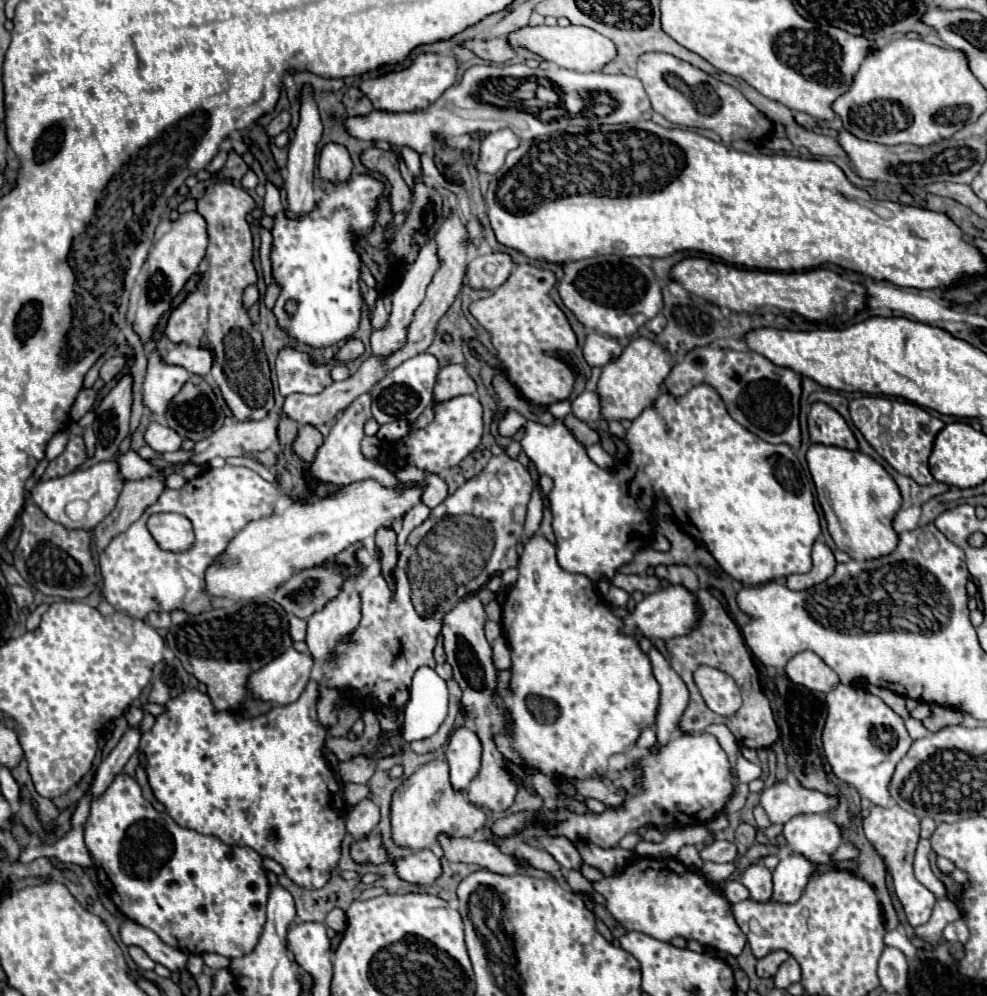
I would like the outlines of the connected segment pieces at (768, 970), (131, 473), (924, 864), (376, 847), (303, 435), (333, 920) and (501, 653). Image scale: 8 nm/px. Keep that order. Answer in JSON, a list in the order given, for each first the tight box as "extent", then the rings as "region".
[{"extent":[757,950,791,978],"region":[[[775,950],[775,952],[767,954],[765,958],[759,958],[759,960],[757,960],[757,974],[759,974],[761,978],[771,978],[771,976],[775,976],[779,964],[783,964],[789,956],[791,956],[791,954],[785,952],[785,950]]]},{"extent":[117,450,151,480],"region":[[[127,450],[125,454],[117,452],[117,462],[121,466],[121,474],[125,480],[143,480],[151,476],[151,462],[141,458],[135,450]]]},{"extent":[913,840,947,898],"region":[[[919,840],[919,846],[917,846],[917,852],[915,852],[915,860],[913,860],[913,868],[915,868],[915,878],[927,886],[937,898],[945,898],[947,892],[945,892],[945,886],[943,882],[933,874],[931,866],[929,866],[929,860],[927,860],[927,854],[931,850],[931,844],[929,840]]]},{"extent":[351,834,385,862],"region":[[[371,834],[365,840],[353,840],[351,844],[351,856],[357,862],[385,862],[383,858],[383,844],[379,842],[379,834]]]},{"extent":[293,426,323,462],"region":[[[299,426],[299,434],[293,442],[293,452],[305,460],[305,462],[313,462],[317,450],[321,448],[323,444],[323,436],[317,428],[313,426]]]},{"extent":[325,908,347,932],"region":[[[333,908],[325,920],[327,926],[331,926],[335,932],[343,932],[347,928],[347,916],[341,908]]]},{"extent":[491,636,511,670],"region":[[[499,636],[499,638],[491,644],[491,648],[493,648],[491,658],[493,658],[495,668],[497,668],[497,670],[509,670],[509,668],[511,668],[511,652],[509,652],[507,640],[505,640],[503,636]]]}]

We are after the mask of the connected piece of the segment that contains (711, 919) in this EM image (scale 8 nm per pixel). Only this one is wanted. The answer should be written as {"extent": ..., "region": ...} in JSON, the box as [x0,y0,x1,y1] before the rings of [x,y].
{"extent":[591,858,747,956],"region":[[[637,858],[613,876],[591,882],[593,890],[605,898],[605,908],[625,928],[637,930],[661,942],[675,936],[697,940],[719,952],[739,956],[747,938],[737,926],[731,904],[699,870],[687,868],[677,858]]]}

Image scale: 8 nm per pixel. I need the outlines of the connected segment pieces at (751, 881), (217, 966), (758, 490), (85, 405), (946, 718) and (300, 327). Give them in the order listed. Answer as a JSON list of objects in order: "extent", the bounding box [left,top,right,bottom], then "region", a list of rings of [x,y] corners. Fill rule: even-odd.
[{"extent":[741,864,773,902],"region":[[[751,864],[741,878],[741,884],[745,884],[751,892],[751,898],[755,902],[769,902],[771,894],[773,894],[773,880],[771,880],[771,872],[763,866],[763,864]]]},{"extent":[203,954,229,970],"region":[[[203,954],[203,960],[213,970],[221,970],[221,968],[227,968],[229,966],[229,960],[223,958],[223,956],[219,956],[219,954]]]},{"extent":[521,384,821,586],"region":[[[699,384],[683,398],[661,394],[655,402],[655,408],[647,408],[633,420],[625,436],[625,442],[631,450],[629,464],[615,470],[603,470],[591,462],[586,448],[567,430],[563,420],[571,413],[569,400],[552,404],[548,409],[555,423],[543,426],[529,420],[525,424],[521,446],[523,452],[535,462],[537,470],[551,476],[555,482],[553,490],[549,492],[549,502],[557,538],[557,560],[563,570],[585,574],[591,580],[599,580],[601,576],[613,578],[615,570],[621,564],[631,562],[635,552],[647,544],[647,536],[651,532],[649,510],[653,498],[659,494],[669,500],[677,524],[697,542],[703,542],[719,566],[745,586],[759,586],[789,574],[811,570],[811,546],[821,534],[821,522],[815,510],[811,482],[801,462],[797,460],[791,446],[763,442],[739,426],[727,414],[723,400],[711,386]]]},{"extent":[71,390,95,422],"region":[[[81,390],[79,396],[77,396],[77,400],[75,400],[75,404],[73,404],[71,418],[75,422],[81,420],[81,416],[93,408],[93,402],[95,402],[95,392],[93,390]]]},{"extent":[923,704,963,732],"region":[[[933,704],[931,708],[933,708],[933,716],[923,720],[923,726],[929,732],[939,732],[939,730],[943,730],[947,726],[955,726],[955,724],[963,722],[963,714],[959,710],[943,708],[943,706],[937,706],[937,704]]]},{"extent":[271,174,385,348],"region":[[[357,174],[345,182],[323,186],[321,200],[301,220],[285,216],[285,208],[273,216],[271,264],[273,264],[273,280],[281,286],[273,314],[277,318],[277,326],[289,338],[303,342],[311,348],[327,348],[341,340],[349,340],[357,332],[361,320],[361,306],[363,306],[359,274],[365,264],[361,262],[355,246],[359,238],[365,238],[365,234],[373,230],[373,224],[377,220],[377,200],[383,196],[383,188],[385,184],[381,180],[369,174]],[[287,300],[297,302],[297,312],[293,316],[289,316],[283,308]]]}]

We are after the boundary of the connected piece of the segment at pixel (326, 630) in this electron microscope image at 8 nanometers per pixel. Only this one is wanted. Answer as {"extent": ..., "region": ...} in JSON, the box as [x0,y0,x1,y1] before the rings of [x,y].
{"extent":[305,576,361,660],"region":[[[347,576],[341,592],[309,616],[305,642],[309,644],[309,652],[315,660],[327,658],[327,654],[331,654],[331,646],[335,646],[335,642],[345,634],[351,634],[359,624],[361,598],[357,592],[357,578],[359,576]]]}

